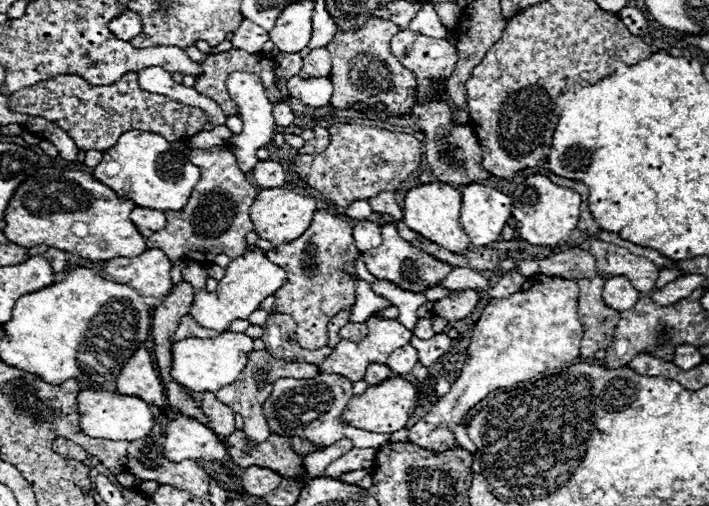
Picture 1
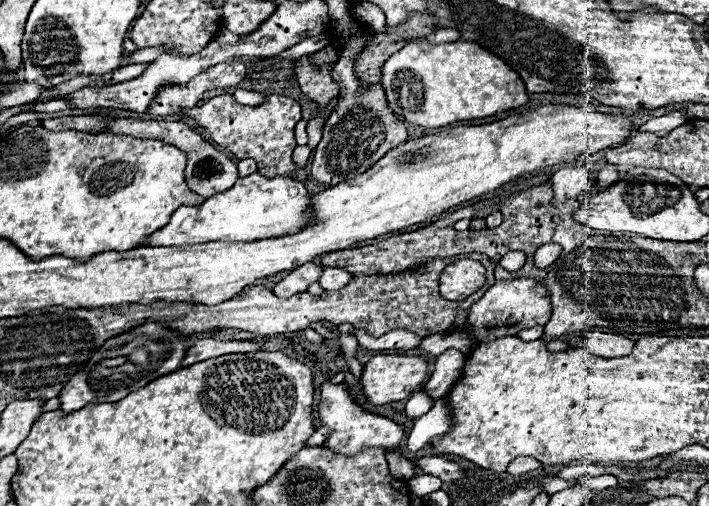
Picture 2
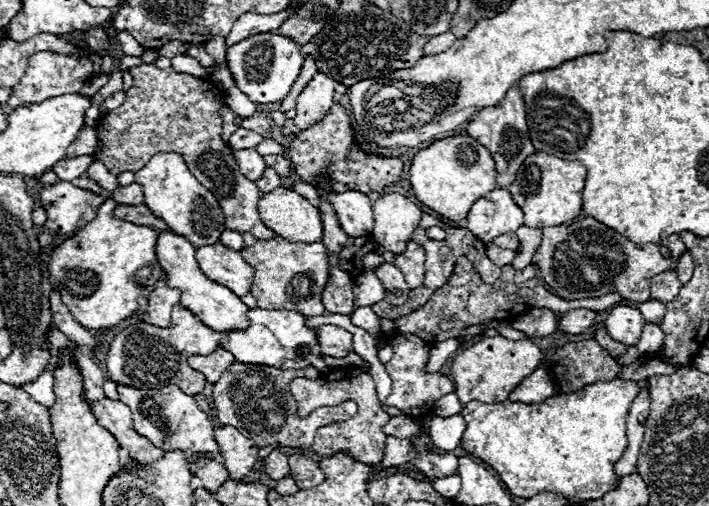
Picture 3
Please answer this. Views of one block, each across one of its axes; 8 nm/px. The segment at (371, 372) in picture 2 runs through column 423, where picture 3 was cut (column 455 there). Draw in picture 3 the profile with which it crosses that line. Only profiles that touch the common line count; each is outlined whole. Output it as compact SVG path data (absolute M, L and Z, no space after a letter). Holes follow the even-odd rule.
M494 336L494 338L482 338L468 350L460 352L448 370L450 380L456 384L456 394L466 406L470 400L480 400L480 402L504 402L508 394L526 378L530 376L538 364L540 364L540 348L524 338L524 340L508 340L504 336Z

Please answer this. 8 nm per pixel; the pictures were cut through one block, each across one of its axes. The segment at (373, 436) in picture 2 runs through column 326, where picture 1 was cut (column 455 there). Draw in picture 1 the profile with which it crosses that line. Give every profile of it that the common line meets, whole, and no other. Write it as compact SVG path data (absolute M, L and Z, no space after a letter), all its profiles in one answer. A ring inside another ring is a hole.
M534 274L522 284L520 292L508 298L492 298L469 331L470 348L460 378L420 422L408 428L408 440L430 452L456 448L458 442L454 442L452 430L478 402L492 390L532 380L538 374L552 372L578 358L582 334L584 326L578 320L576 282Z

